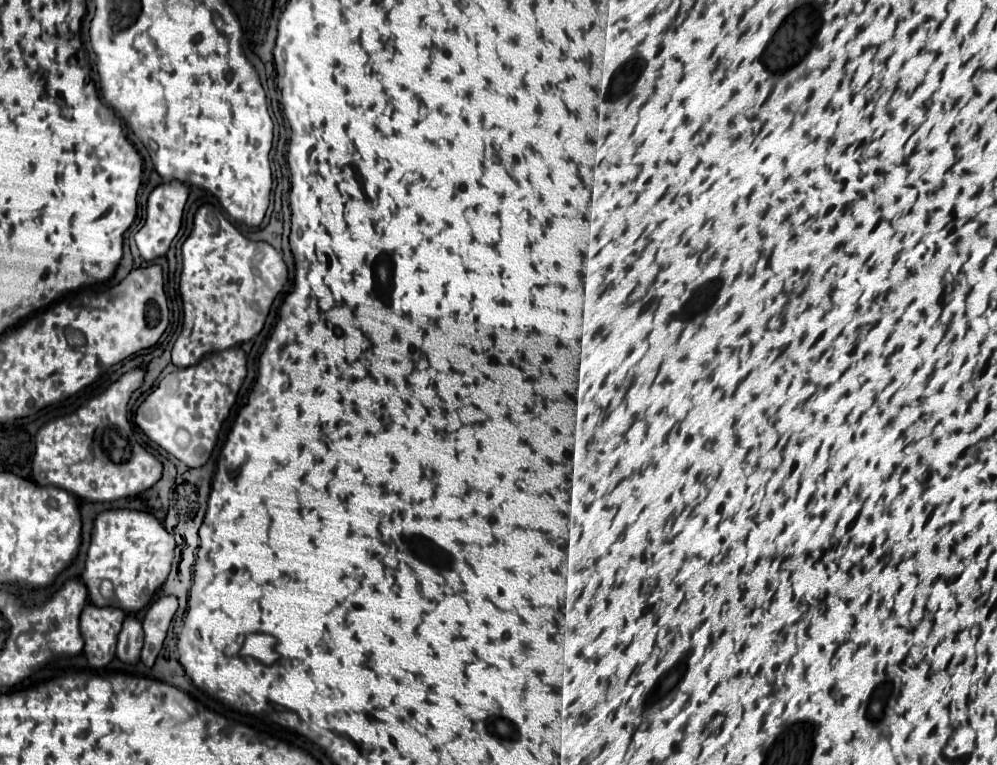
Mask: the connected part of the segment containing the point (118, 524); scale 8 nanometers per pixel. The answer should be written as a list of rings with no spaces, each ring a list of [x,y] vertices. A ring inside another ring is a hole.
[[[110,509],[98,513],[86,553],[86,567],[82,573],[82,581],[90,591],[90,601],[98,607],[120,607],[126,613],[144,609],[170,573],[174,547],[174,537],[152,513],[134,509]],[[104,579],[114,583],[114,599],[104,599],[100,595],[100,583]]]

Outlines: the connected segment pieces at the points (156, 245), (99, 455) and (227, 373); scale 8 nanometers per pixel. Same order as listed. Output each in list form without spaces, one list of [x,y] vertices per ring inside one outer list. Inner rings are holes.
[[[178,179],[168,181],[168,183],[160,183],[150,193],[148,205],[146,205],[146,223],[144,223],[144,227],[134,237],[136,239],[136,245],[140,249],[142,259],[152,261],[152,259],[168,253],[172,239],[180,231],[180,221],[182,221],[182,211],[184,211],[186,199],[188,199],[188,187],[182,181],[178,181]]]
[[[132,369],[124,373],[118,381],[106,387],[100,395],[86,401],[70,415],[56,417],[42,425],[36,433],[36,451],[32,461],[32,479],[38,485],[54,485],[74,493],[84,501],[116,501],[122,497],[134,497],[146,489],[150,489],[162,477],[162,463],[148,453],[136,439],[128,421],[128,399],[136,387],[142,385],[144,371]]]
[[[240,347],[214,351],[196,365],[168,373],[136,411],[136,425],[164,451],[186,463],[202,467],[218,439],[218,431],[236,401],[246,377],[246,353]]]

